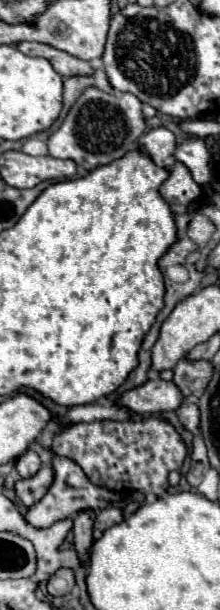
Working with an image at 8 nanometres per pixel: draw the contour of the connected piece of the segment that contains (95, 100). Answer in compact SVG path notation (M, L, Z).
M88 88L72 106L62 126L48 138L48 154L54 158L70 158L84 170L94 170L100 164L108 164L132 148L144 134L146 124L142 116L142 102L126 94L106 94L98 88Z

